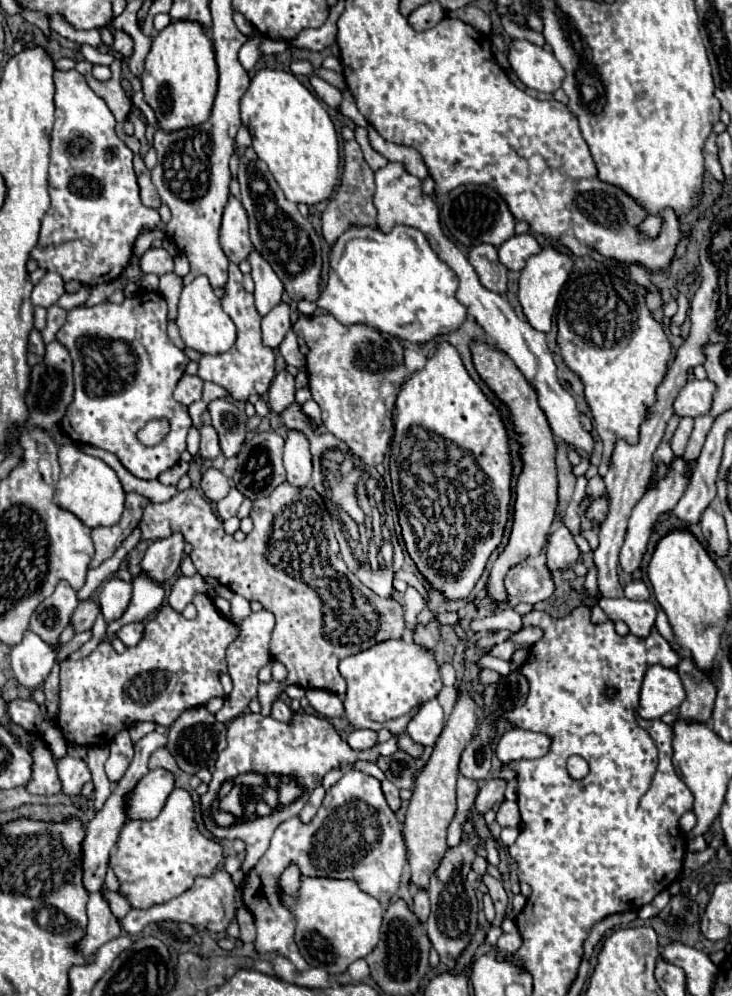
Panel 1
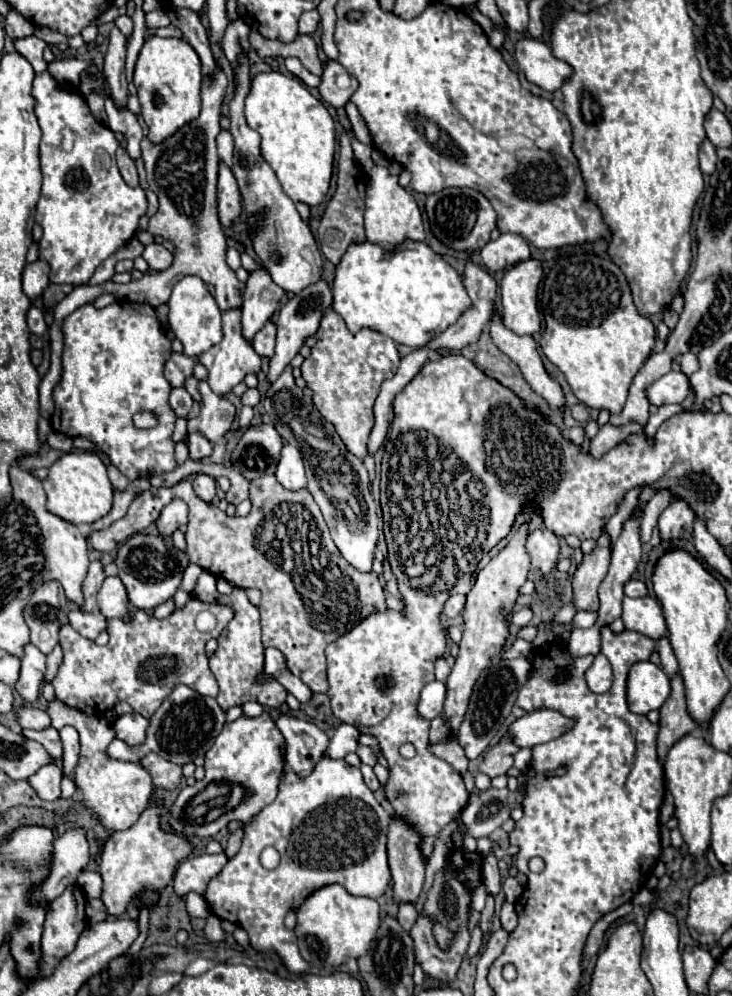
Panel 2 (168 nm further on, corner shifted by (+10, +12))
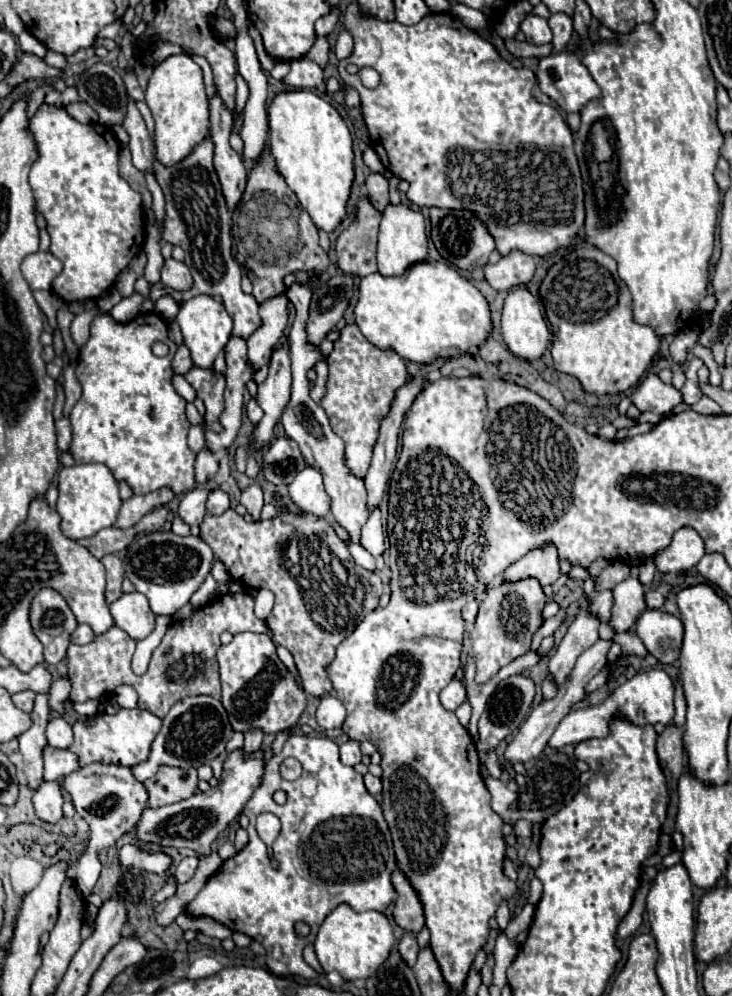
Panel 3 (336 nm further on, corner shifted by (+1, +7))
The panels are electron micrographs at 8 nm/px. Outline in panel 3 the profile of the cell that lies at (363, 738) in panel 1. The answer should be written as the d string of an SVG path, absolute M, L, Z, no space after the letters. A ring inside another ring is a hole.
M348 740L346 744L340 746L340 760L342 764L346 766L356 766L362 758L362 752L360 752L360 744L354 742L354 740Z

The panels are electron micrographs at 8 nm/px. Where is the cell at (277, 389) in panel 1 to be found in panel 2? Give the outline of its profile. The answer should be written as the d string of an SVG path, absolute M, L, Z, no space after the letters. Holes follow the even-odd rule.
M317 281L317 283L309 285L305 291L301 291L299 295L295 295L293 299L289 299L287 305L281 307L279 319L277 319L277 347L275 347L275 355L269 359L269 371L267 371L269 383L273 383L285 371L285 367L291 363L291 359L299 353L303 339L315 335L315 331L319 327L319 319L321 319L323 311L329 309L329 305L331 305L331 287L325 281Z

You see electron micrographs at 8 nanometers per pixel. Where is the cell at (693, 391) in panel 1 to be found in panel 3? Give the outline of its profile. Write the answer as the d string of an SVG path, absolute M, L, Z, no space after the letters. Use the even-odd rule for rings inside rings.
M650 372L630 392L630 400L640 412L650 410L662 416L682 402L682 394L672 384L664 384L656 374Z

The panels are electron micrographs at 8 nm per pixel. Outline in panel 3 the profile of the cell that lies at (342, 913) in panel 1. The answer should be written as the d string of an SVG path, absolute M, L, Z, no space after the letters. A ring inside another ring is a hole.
M340 904L322 922L322 926L316 934L314 950L316 950L320 966L326 972L338 970L344 980L358 980L358 978L370 978L376 974L376 970L390 956L394 942L396 940L394 940L392 926L384 914L380 914L380 912L354 912L350 906Z

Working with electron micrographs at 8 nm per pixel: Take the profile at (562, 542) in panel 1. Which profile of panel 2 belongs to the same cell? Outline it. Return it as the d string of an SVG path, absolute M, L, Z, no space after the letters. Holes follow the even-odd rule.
M547 527L543 529L535 529L529 533L527 539L527 551L531 555L531 569L529 569L529 579L535 581L539 577L543 577L545 573L549 573L559 559L559 537L549 531Z

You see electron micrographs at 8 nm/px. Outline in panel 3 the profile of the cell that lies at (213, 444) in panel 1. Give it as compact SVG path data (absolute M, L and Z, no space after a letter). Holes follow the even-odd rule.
M208 448L200 450L200 454L196 458L196 464L194 464L196 484L204 484L204 482L212 480L216 472L218 472L218 460L216 460L216 456Z

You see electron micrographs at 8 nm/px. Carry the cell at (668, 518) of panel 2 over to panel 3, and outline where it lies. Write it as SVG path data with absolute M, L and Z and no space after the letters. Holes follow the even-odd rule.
M680 528L666 552L654 558L660 572L686 572L692 570L704 556L704 542L692 528Z

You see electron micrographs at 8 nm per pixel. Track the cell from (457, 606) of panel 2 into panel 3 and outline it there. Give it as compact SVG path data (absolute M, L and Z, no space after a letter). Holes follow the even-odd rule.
M476 600L468 602L468 604L462 608L462 616L464 616L464 620L466 620L466 626L468 626L468 630L472 628L474 620L476 620L476 614L478 614L478 602L476 602Z

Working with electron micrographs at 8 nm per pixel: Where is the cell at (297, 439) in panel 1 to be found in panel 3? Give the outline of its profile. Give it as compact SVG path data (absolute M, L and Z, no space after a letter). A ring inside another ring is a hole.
M304 468L294 482L288 486L292 502L306 514L328 516L330 514L330 496L324 490L322 476L314 468Z

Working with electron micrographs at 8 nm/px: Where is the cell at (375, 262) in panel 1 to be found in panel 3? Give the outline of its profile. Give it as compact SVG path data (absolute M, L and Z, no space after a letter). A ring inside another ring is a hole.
M418 262L398 278L384 278L378 272L362 278L354 318L360 332L374 346L394 350L404 360L416 364L432 364L436 358L470 354L492 332L488 300L472 282L440 262Z

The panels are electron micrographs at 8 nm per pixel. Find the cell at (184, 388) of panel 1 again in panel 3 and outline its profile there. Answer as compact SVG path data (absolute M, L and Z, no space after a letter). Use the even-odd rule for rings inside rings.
M180 344L178 350L176 350L176 354L174 354L174 360L172 360L174 372L176 372L176 374L186 374L192 366L194 366L194 364L192 364L192 360L190 360L188 348L186 348L184 344Z

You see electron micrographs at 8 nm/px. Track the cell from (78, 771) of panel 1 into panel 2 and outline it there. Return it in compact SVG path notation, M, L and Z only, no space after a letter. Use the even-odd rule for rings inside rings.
M53 761L43 765L33 777L29 777L31 787L37 791L37 795L45 801L53 801L61 797L61 767Z

